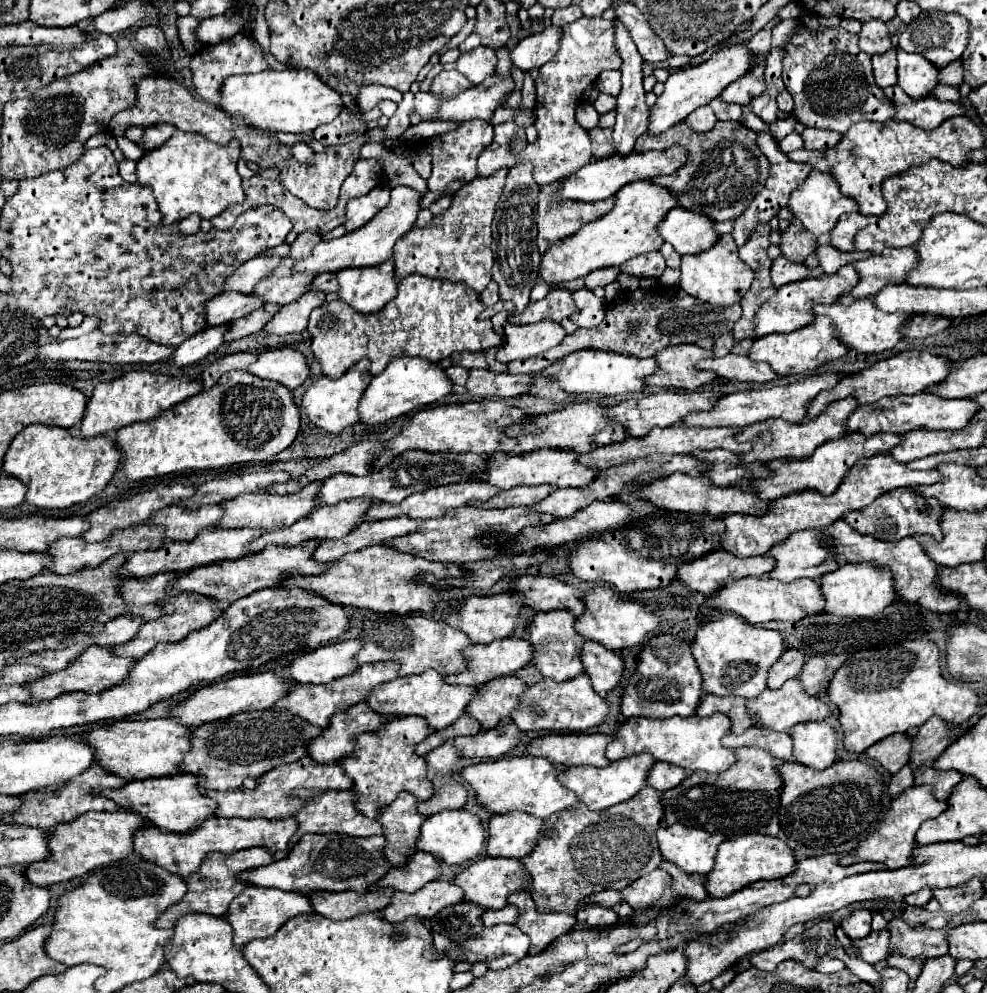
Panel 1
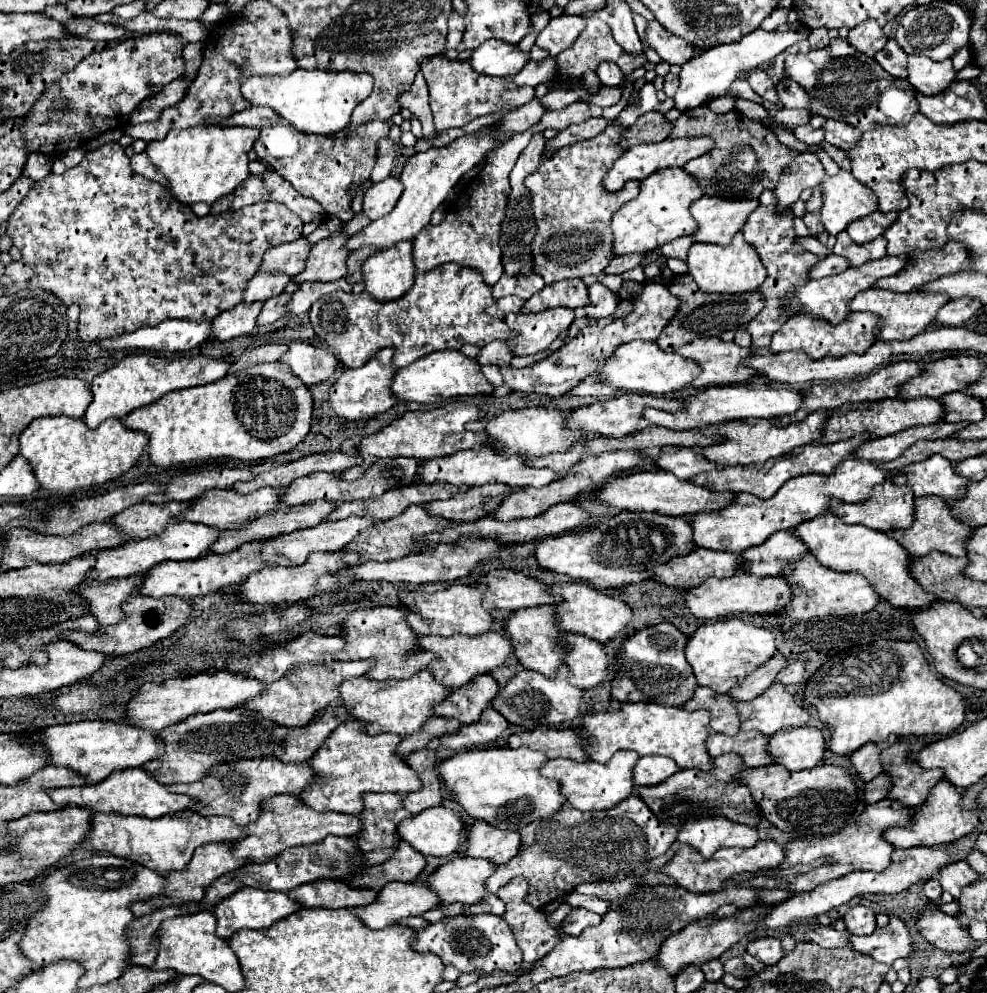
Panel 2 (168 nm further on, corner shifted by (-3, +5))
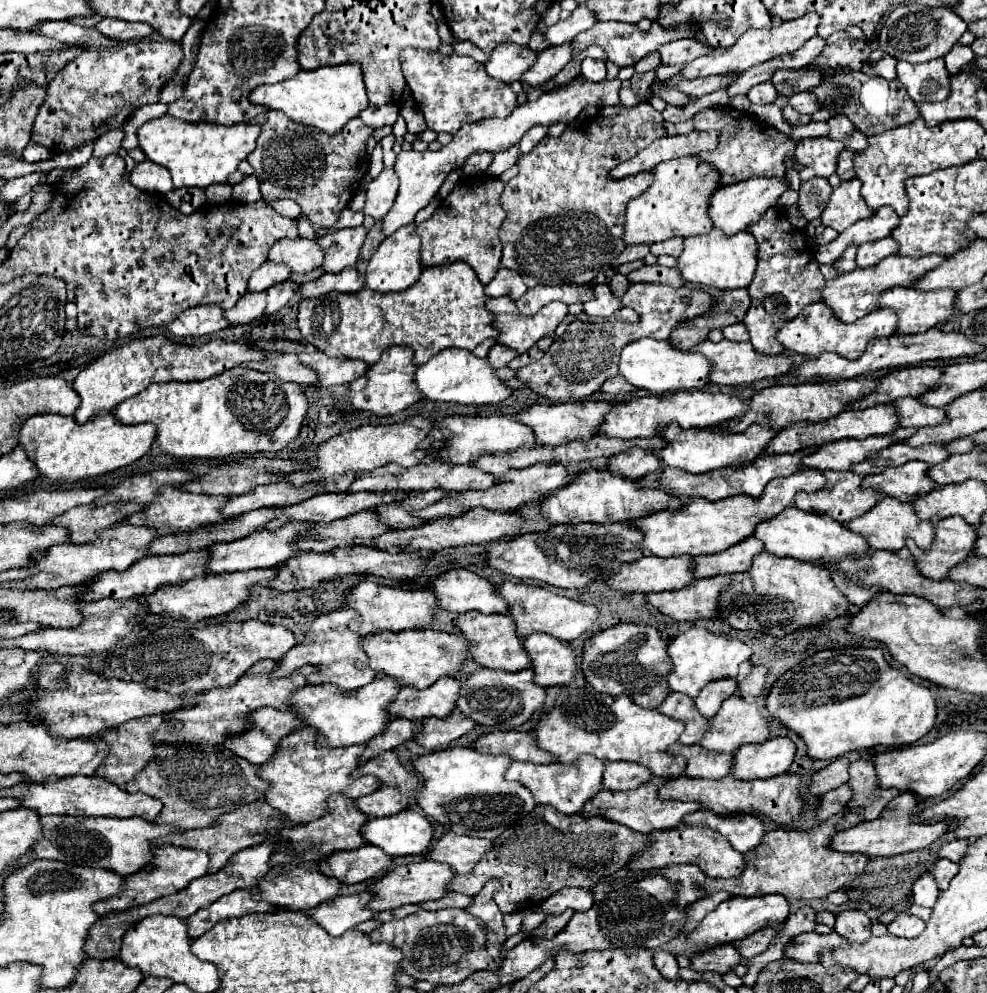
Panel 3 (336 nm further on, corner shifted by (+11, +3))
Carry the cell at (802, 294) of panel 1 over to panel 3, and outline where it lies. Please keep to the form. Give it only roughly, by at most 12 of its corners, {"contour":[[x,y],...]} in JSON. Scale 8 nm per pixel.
{"contour":[[885,257],[825,283],[821,301],[853,323],[879,293],[909,287],[945,257]]}

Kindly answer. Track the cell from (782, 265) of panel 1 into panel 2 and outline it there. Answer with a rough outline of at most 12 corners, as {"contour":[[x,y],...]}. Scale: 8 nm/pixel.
{"contour":[[829,255],[811,269],[811,279],[843,273],[847,257]]}

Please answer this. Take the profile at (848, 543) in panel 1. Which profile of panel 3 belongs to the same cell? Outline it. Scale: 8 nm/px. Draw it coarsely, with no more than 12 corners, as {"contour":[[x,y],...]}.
{"contour":[[787,507],[753,535],[777,557],[823,561],[855,605],[881,593],[837,567],[871,555],[863,535]]}

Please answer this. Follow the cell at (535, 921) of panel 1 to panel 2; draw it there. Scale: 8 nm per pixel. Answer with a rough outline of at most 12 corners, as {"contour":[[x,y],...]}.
{"contour":[[517,877],[497,891],[505,903],[525,963],[559,943],[559,925],[525,903],[527,881]]}

